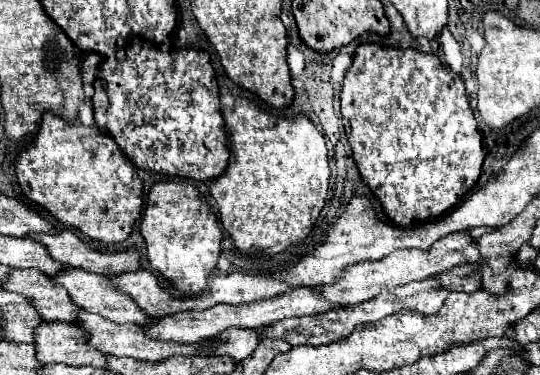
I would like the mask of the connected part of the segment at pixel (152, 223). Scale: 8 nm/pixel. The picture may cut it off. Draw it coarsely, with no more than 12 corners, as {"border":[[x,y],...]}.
{"border":[[155,183],[139,229],[149,263],[201,293],[221,229],[195,185]]}

